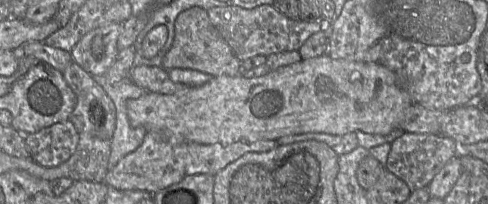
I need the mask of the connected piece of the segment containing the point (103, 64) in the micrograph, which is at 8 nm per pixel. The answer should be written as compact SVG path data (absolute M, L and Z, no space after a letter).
M112 23L86 33L70 51L72 61L93 77L103 76L116 59L120 27Z

